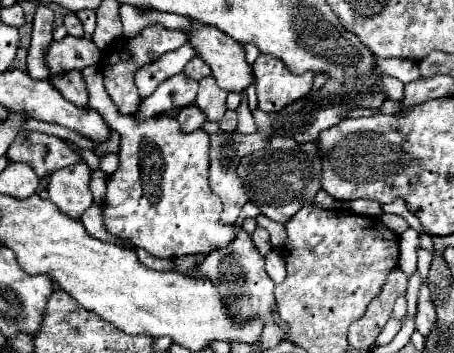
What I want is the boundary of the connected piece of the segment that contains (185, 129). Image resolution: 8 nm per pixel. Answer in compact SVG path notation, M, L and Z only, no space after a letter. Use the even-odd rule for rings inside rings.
M189 105L185 107L179 115L177 115L177 123L179 123L179 129L181 133L191 133L195 129L201 127L201 123L205 123L205 113L197 107L197 105Z

